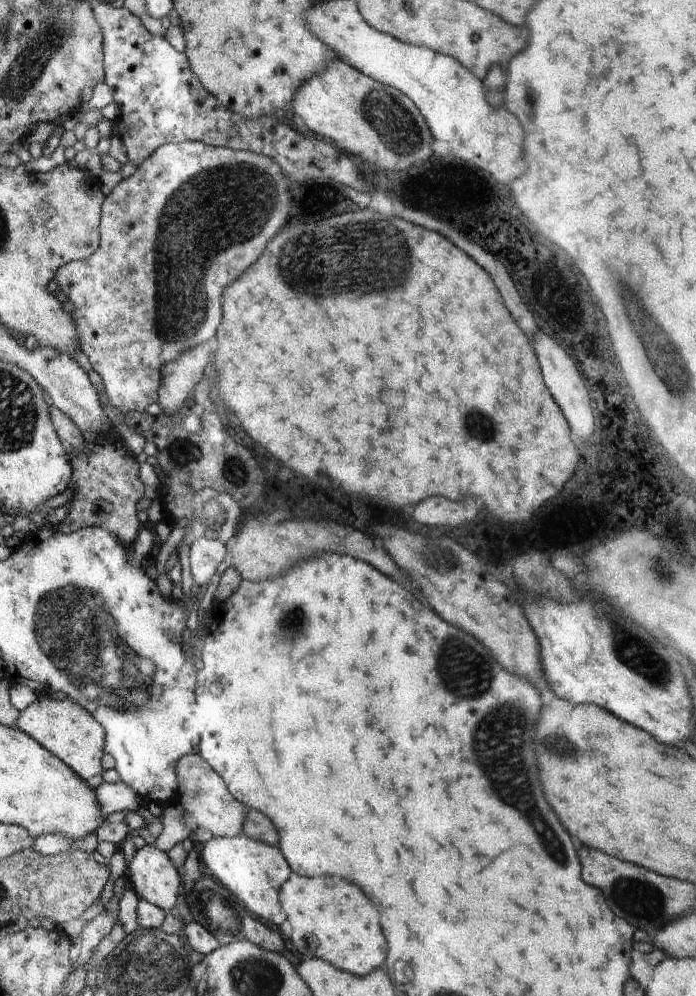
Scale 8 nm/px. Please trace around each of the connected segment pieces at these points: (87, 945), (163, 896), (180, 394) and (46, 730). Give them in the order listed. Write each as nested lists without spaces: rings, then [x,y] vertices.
[[[104,909],[103,912],[98,914],[98,916],[93,918],[82,928],[82,933],[80,934],[82,942],[79,943],[82,950],[80,951],[78,960],[76,960],[74,964],[74,969],[76,969],[76,966],[82,968],[88,960],[92,959],[94,950],[96,950],[100,942],[110,934],[116,923],[116,915]]]
[[[155,845],[137,849],[127,866],[126,876],[140,899],[165,912],[175,908],[181,878],[166,852]]]
[[[204,342],[196,348],[186,350],[178,360],[162,366],[157,399],[162,413],[172,416],[182,410],[184,402],[192,396],[194,388],[205,376],[204,371],[210,363],[210,354],[210,346]]]
[[[39,698],[21,712],[17,721],[18,729],[36,739],[45,750],[61,759],[75,774],[78,774],[88,786],[98,788],[102,785],[102,754],[105,748],[105,728],[94,719],[90,711],[85,710],[70,699],[57,701]]]

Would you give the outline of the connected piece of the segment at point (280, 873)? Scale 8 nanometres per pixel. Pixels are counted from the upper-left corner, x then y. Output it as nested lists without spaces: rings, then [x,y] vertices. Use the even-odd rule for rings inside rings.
[[[243,834],[236,837],[212,836],[203,843],[200,854],[206,873],[233,892],[262,923],[280,928],[280,924],[287,920],[286,912],[280,906],[279,893],[292,871],[278,847],[247,838]]]

